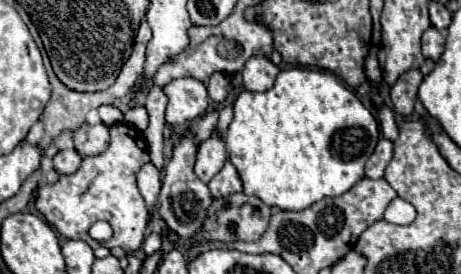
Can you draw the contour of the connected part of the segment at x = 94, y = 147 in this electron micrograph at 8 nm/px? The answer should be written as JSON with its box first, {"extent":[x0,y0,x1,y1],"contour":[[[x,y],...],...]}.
{"extent":[74,123,110,157],"contour":[[[98,123],[94,127],[84,125],[74,135],[74,149],[82,157],[100,155],[102,151],[106,151],[108,143],[110,143],[110,135],[108,135],[108,127],[104,123]]]}

